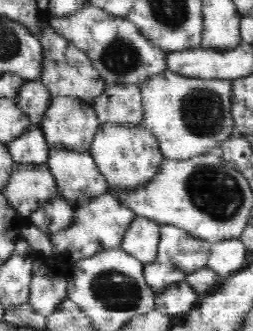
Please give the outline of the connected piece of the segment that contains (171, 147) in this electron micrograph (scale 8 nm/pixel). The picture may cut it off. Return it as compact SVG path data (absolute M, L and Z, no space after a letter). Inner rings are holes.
M165 70L143 82L140 91L142 125L153 133L164 158L179 161L207 154L234 134L231 79L205 80Z

